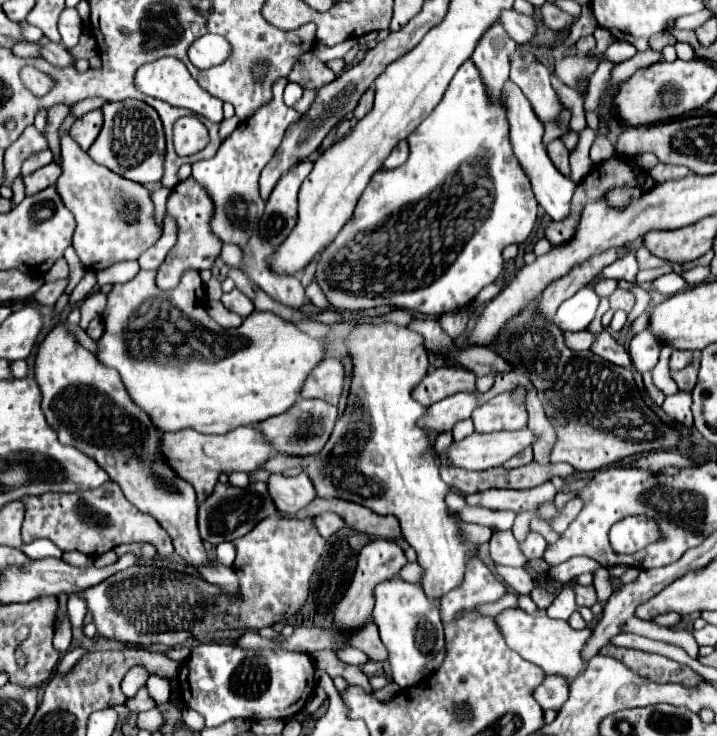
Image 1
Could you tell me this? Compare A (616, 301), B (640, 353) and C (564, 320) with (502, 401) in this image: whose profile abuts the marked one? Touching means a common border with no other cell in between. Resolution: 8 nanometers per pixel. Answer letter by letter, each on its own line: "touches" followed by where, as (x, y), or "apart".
A: apart
B: apart
C: apart

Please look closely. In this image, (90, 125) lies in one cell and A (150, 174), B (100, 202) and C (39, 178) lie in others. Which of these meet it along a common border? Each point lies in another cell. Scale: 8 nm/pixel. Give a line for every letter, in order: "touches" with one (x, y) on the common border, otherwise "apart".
A: touches (99, 131)
B: touches (76, 143)
C: apart

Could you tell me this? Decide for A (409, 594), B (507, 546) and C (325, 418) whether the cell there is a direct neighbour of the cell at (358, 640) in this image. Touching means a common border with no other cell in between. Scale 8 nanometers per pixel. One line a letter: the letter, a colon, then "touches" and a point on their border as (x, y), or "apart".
A: touches (381, 639)
B: apart
C: apart

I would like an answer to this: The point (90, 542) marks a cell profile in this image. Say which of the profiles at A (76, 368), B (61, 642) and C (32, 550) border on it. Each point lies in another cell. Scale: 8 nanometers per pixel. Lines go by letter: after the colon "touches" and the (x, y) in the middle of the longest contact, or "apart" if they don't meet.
A: touches (145, 512)
B: apart
C: touches (47, 540)

